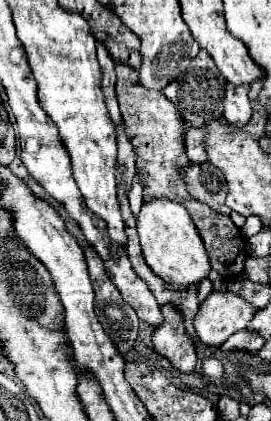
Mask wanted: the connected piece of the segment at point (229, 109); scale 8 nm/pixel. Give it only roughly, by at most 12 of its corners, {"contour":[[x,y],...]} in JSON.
{"contour":[[227,83],[223,117],[239,127],[251,119],[249,87]]}

